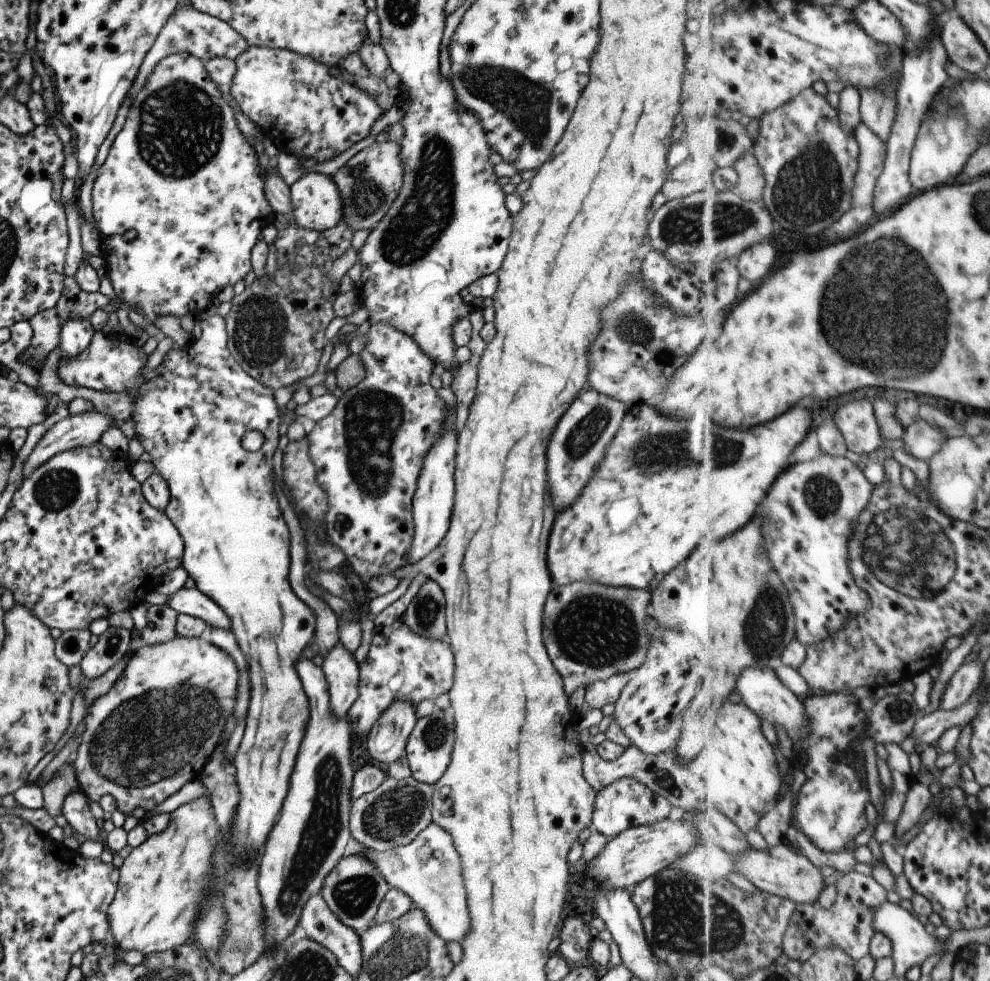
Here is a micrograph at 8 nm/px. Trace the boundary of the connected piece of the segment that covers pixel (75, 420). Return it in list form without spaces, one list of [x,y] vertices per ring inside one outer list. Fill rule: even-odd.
[[[96,410],[67,415],[51,425],[33,446],[22,463],[21,479],[59,452],[95,444],[109,428],[113,428],[112,419]]]

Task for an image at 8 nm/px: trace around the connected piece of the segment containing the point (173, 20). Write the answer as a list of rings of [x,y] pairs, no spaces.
[[[190,6],[175,7],[175,12],[169,16],[165,26],[159,30],[151,48],[147,50],[143,57],[141,66],[138,68],[136,78],[133,80],[127,98],[131,102],[139,89],[145,84],[147,76],[159,60],[175,53],[187,53],[199,60],[206,61],[210,58],[223,57],[229,60],[235,60],[241,52],[247,50],[248,44],[239,34],[231,30],[225,22],[217,20],[208,14],[203,14]]]

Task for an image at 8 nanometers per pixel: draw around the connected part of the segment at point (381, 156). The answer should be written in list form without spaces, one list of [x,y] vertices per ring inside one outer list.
[[[393,141],[376,142],[363,148],[351,156],[331,176],[339,196],[343,200],[343,218],[352,232],[357,230],[371,230],[381,218],[401,188],[403,182],[403,166],[399,162],[399,144]]]

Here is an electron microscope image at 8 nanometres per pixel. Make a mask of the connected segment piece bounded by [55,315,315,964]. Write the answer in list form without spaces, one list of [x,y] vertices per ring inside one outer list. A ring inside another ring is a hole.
[[[207,317],[201,321],[200,330],[201,334],[197,340],[169,349],[154,370],[145,370],[147,356],[143,354],[141,347],[135,348],[129,344],[125,333],[95,331],[87,348],[64,366],[61,366],[58,359],[55,371],[59,381],[66,386],[84,386],[97,392],[100,390],[113,394],[131,388],[129,392],[133,394],[133,402],[130,416],[133,420],[134,435],[168,486],[170,497],[164,513],[181,537],[180,566],[191,576],[194,587],[215,602],[227,615],[229,630],[247,663],[248,678],[251,678],[251,682],[245,730],[233,758],[239,802],[235,806],[235,818],[231,820],[231,830],[227,832],[227,838],[220,836],[220,842],[213,846],[209,860],[213,872],[211,884],[207,888],[205,900],[201,900],[199,904],[199,918],[195,918],[193,930],[193,944],[215,964],[215,954],[225,940],[227,922],[221,892],[223,874],[237,862],[249,862],[255,856],[259,857],[289,788],[289,777],[309,718],[309,702],[299,677],[293,672],[293,662],[297,654],[301,654],[301,650],[313,640],[315,616],[291,592],[291,586],[287,584],[290,534],[277,505],[271,474],[271,458],[279,440],[277,426],[281,422],[281,412],[273,400],[272,391],[245,374],[239,363],[227,352],[223,317]],[[249,430],[257,430],[263,436],[263,443],[255,452],[246,452],[241,448],[241,438]]]

